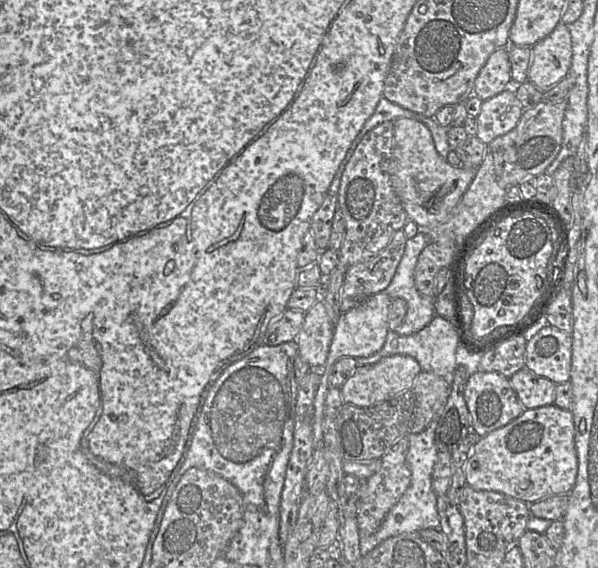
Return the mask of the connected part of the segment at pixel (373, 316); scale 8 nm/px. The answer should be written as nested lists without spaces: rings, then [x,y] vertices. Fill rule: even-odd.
[[[380,292],[365,300],[358,307],[341,314],[335,324],[329,355],[321,373],[331,373],[335,363],[341,357],[368,357],[382,349],[389,332],[390,300],[386,292]]]

